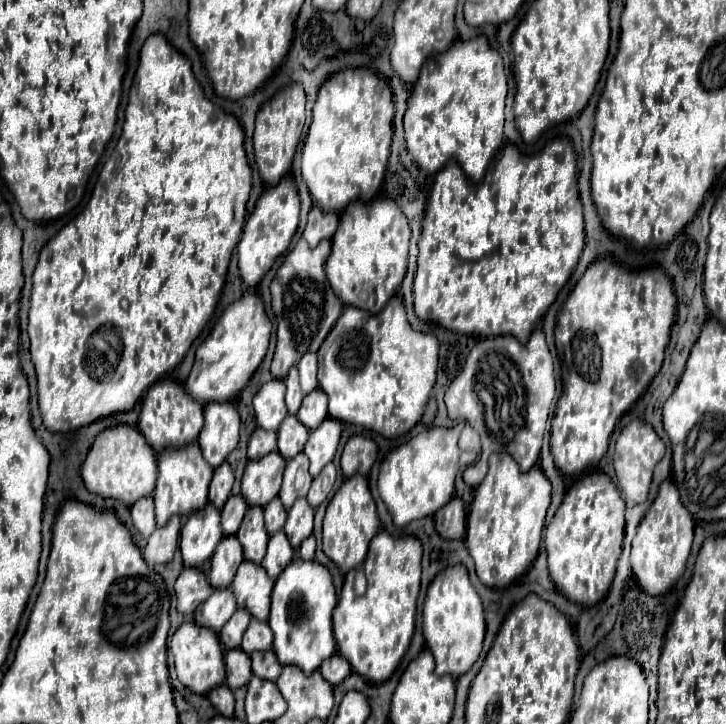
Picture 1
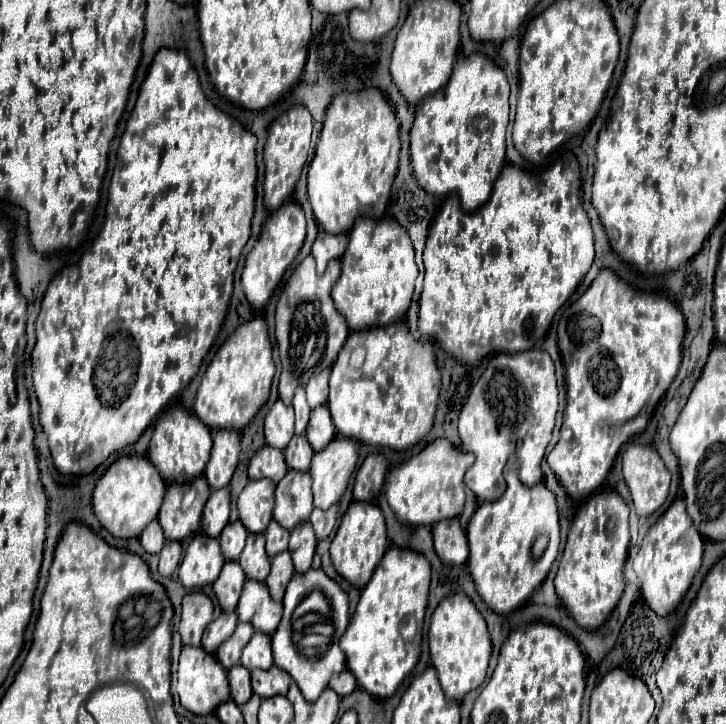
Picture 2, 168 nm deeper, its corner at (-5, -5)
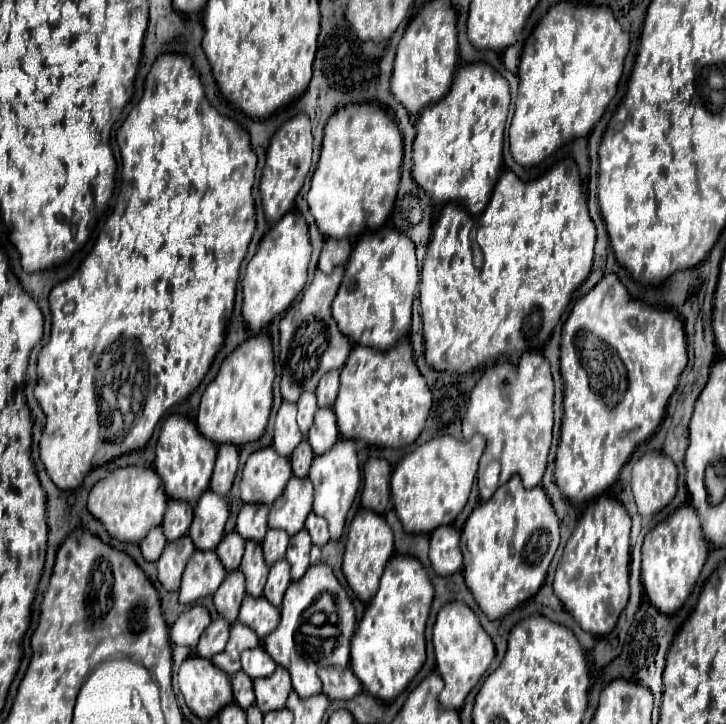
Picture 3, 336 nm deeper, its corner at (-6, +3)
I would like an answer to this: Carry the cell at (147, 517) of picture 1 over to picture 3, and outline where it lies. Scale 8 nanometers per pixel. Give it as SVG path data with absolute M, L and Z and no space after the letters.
M156 527L154 531L150 531L150 535L140 543L140 551L142 551L144 559L152 561L152 563L158 561L164 547L166 547L166 537L162 533L162 527Z

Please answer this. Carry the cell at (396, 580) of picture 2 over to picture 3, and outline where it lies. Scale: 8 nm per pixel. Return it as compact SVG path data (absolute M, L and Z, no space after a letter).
M392 557L380 579L380 589L354 633L350 667L364 691L382 701L394 701L416 677L426 661L426 623L434 599L434 587L422 565L410 557Z

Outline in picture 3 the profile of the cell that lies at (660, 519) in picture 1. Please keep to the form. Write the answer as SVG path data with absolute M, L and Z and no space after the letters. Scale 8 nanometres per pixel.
M686 503L646 535L642 547L642 585L652 605L656 605L664 615L674 615L678 609L682 609L700 577L706 557L708 543L702 539L698 515L694 507Z

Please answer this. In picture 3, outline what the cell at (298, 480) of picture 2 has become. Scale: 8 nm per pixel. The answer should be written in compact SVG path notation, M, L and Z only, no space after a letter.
M292 477L286 485L286 491L270 507L268 525L272 529L282 529L288 535L298 533L304 527L308 513L312 511L312 497L312 483L308 479Z

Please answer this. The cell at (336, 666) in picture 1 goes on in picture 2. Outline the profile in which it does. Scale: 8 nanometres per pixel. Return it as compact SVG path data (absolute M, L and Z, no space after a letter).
M349 669L337 673L337 675L333 675L333 679L329 679L329 689L339 693L339 697L349 695L355 687L357 687L357 679L353 677L353 673Z

